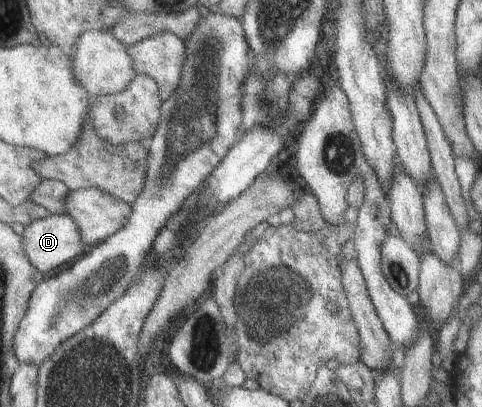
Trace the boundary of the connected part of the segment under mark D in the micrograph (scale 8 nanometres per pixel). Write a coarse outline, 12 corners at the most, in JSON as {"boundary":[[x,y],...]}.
{"boundary":[[64,213],[30,222],[20,234],[32,267],[48,274],[84,253]]}

